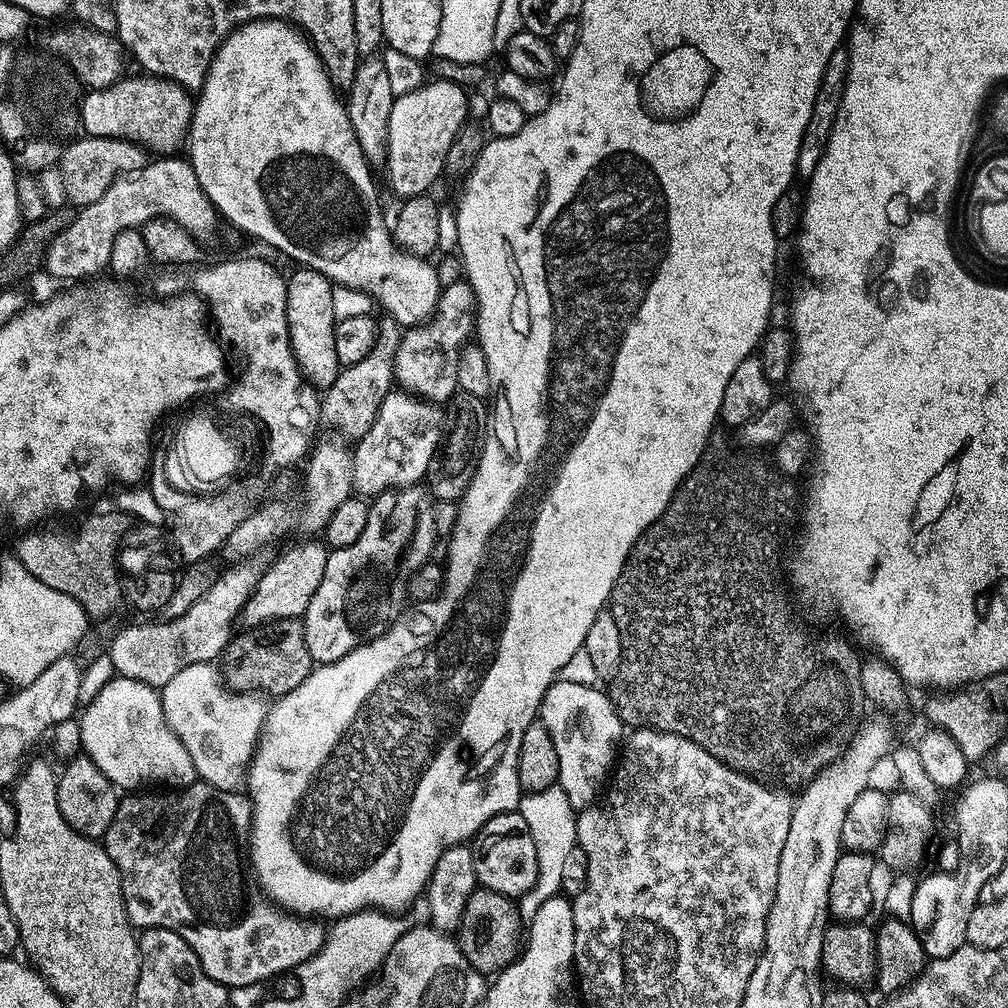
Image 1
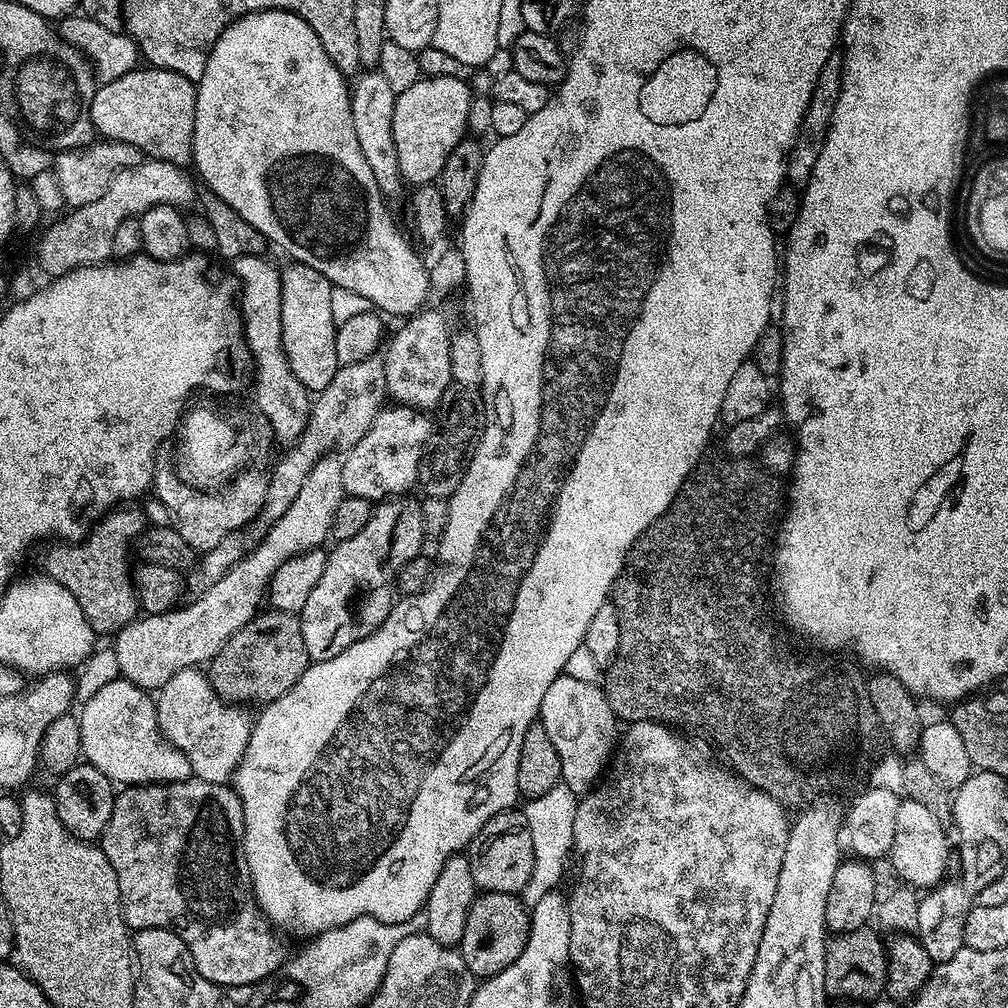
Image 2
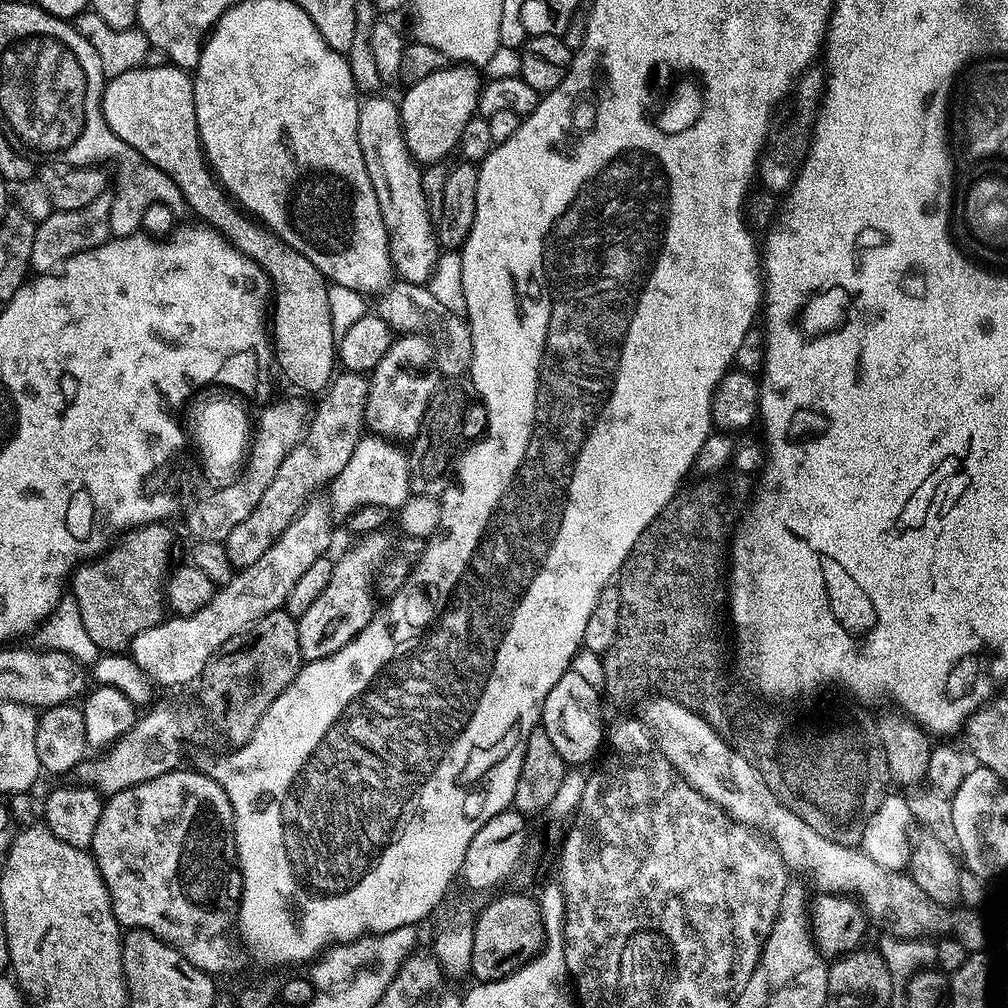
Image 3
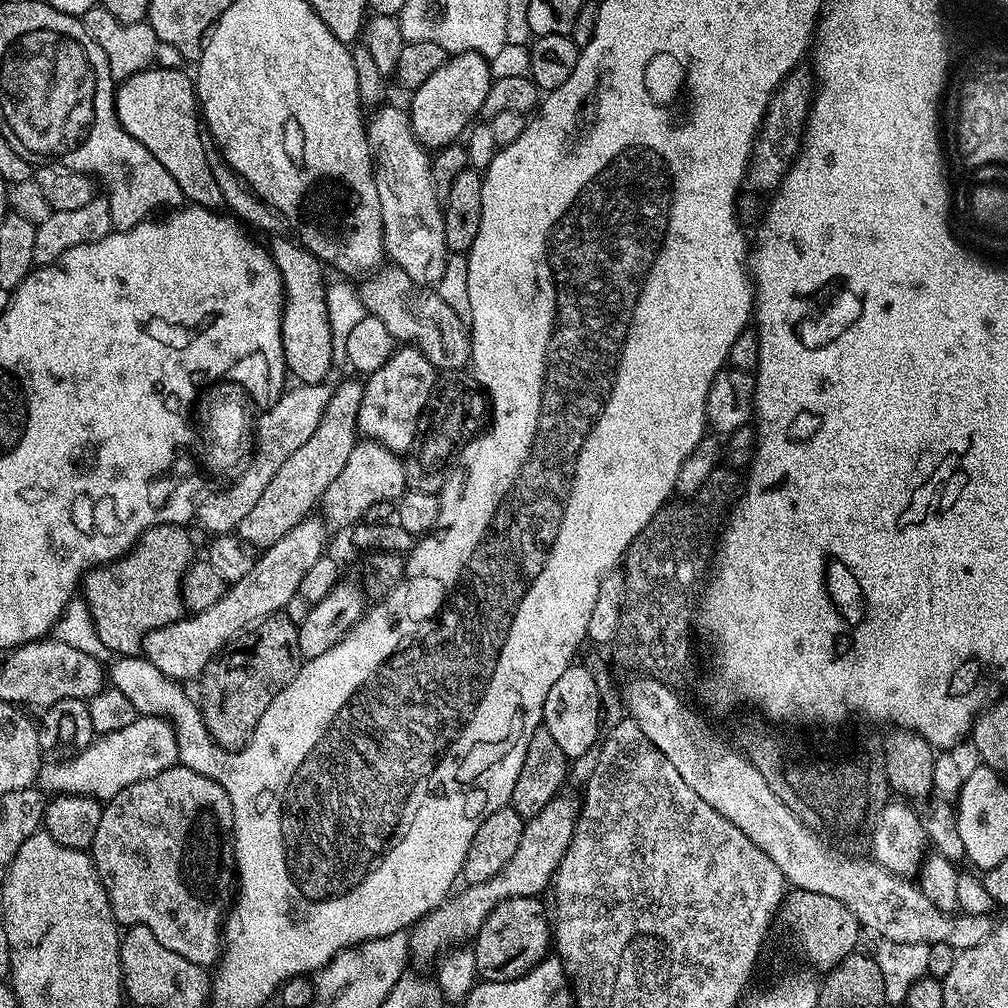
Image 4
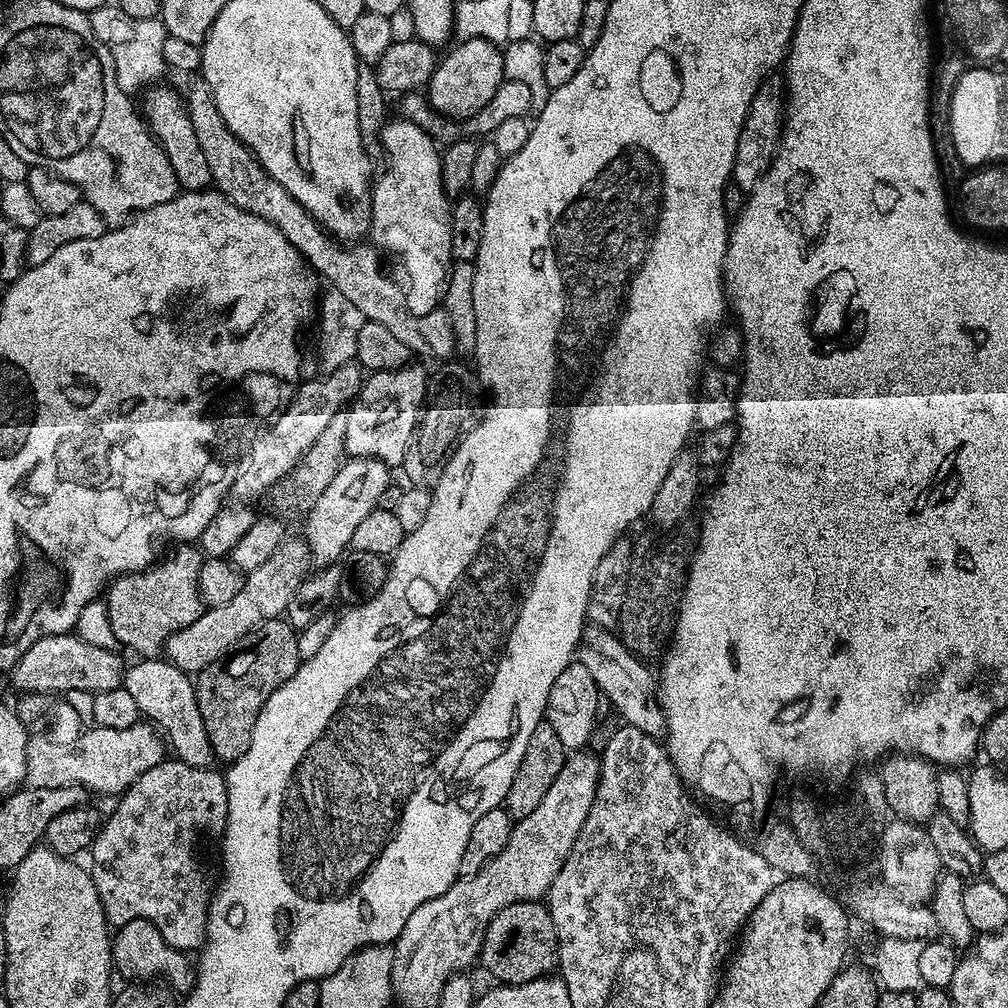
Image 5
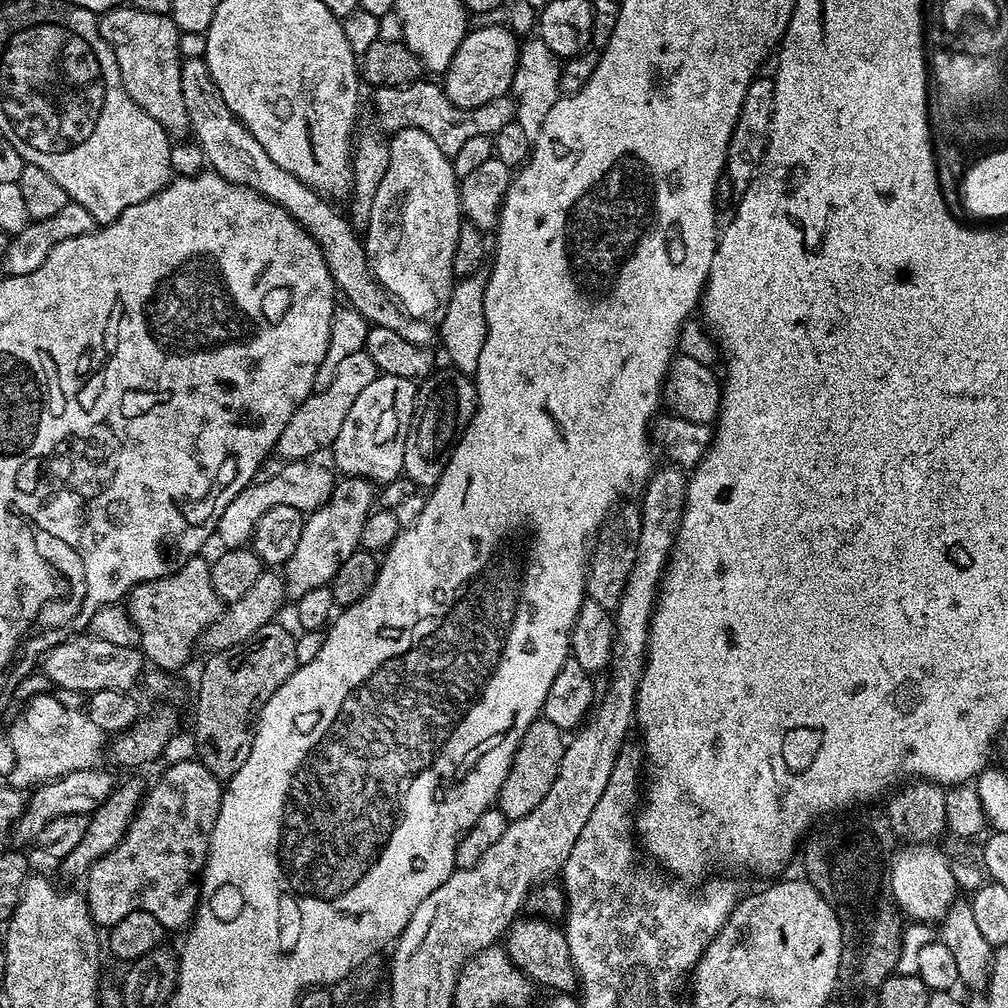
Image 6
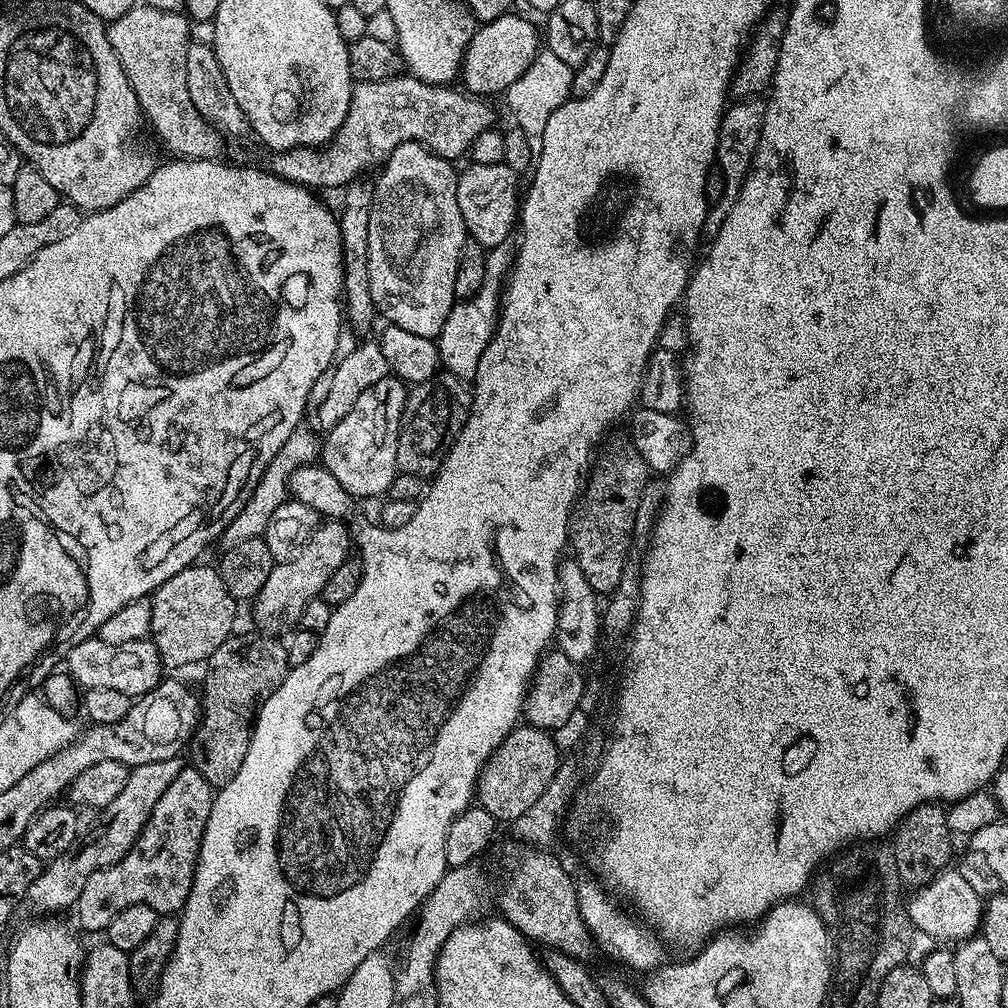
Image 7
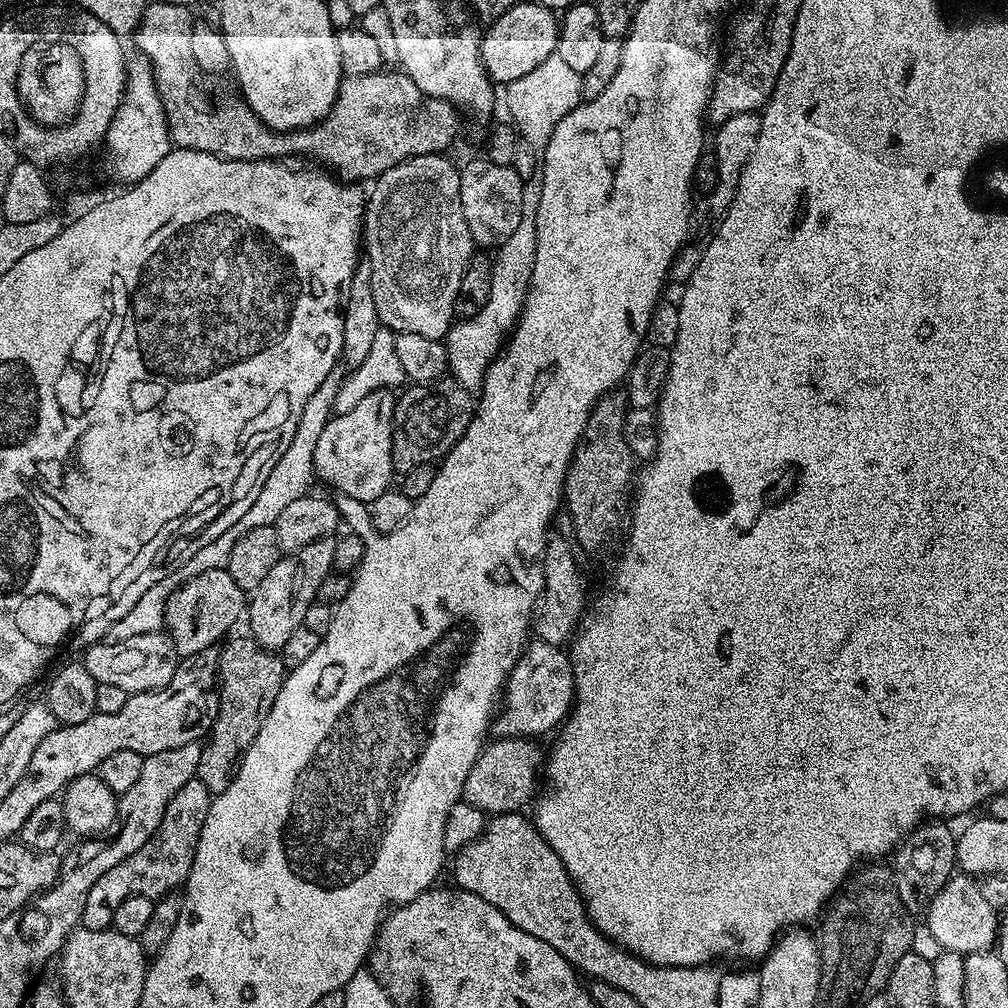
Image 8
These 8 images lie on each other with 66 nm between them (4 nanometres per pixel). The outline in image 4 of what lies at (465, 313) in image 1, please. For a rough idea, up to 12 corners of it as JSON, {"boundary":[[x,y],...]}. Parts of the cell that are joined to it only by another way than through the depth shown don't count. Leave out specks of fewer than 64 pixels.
{"boundary":[[400,346],[371,373],[357,430],[404,454],[437,369]]}

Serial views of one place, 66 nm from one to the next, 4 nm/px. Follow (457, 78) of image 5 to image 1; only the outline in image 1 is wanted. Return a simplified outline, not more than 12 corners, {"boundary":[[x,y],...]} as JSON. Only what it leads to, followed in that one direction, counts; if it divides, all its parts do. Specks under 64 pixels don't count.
{"boundary":[[429,79],[393,99],[388,184],[425,195],[468,119],[468,92]]}

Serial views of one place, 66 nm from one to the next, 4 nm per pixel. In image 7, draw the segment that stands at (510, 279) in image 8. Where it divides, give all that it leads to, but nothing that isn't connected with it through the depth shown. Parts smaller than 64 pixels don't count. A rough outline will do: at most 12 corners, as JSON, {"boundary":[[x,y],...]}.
{"boundary":[[507,241],[486,254],[483,286],[453,304],[436,341],[456,379],[475,379],[515,267]]}

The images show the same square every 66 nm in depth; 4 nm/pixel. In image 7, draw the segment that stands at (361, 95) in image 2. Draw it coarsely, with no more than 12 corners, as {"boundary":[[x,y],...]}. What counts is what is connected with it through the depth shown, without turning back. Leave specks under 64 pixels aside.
{"boundary":[[395,148],[370,210],[370,298],[436,338],[469,239],[458,172]]}

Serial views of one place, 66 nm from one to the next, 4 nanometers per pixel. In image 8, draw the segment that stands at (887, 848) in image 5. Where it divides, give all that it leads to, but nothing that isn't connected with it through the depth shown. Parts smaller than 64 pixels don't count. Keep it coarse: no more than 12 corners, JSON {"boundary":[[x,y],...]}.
{"boundary":[[956,874],[926,908],[949,952],[989,951],[998,916],[971,875]]}

